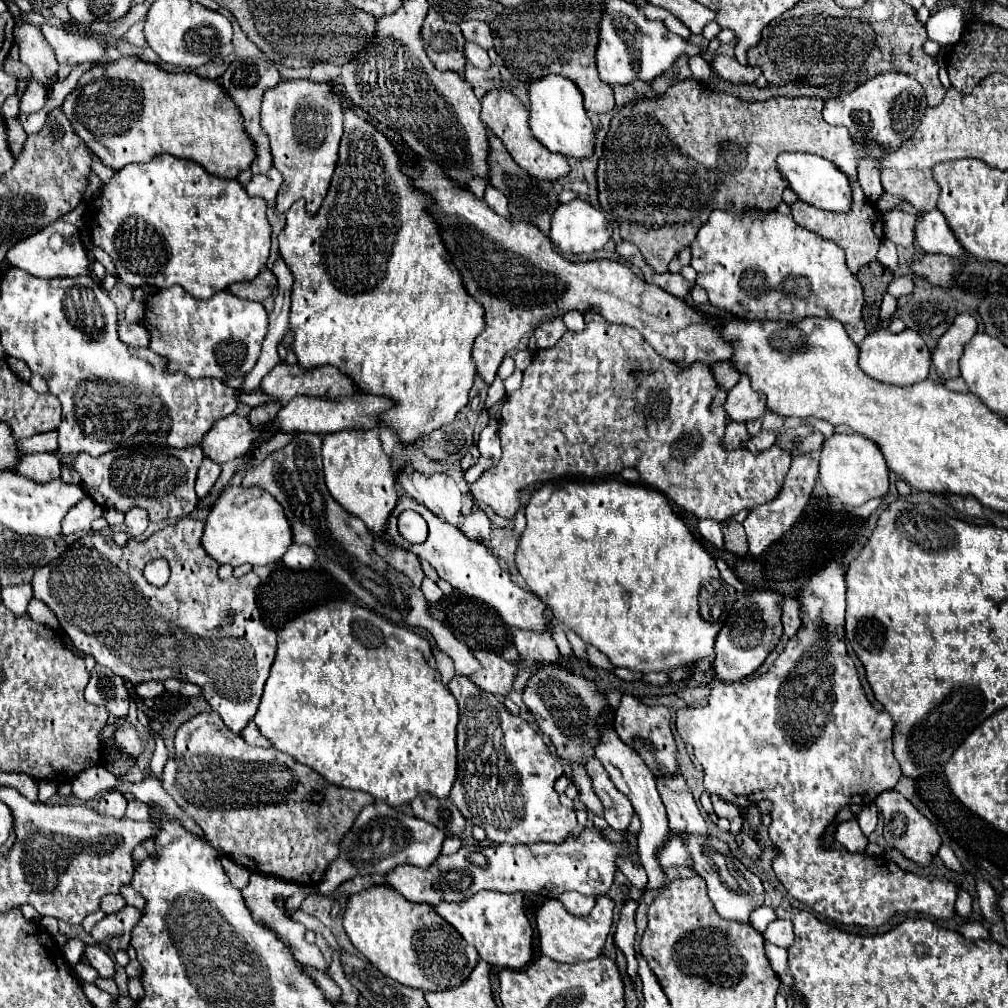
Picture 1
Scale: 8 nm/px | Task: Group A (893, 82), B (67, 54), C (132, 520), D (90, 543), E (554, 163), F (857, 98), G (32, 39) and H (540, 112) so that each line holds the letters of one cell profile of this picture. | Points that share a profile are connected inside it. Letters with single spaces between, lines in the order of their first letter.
A F
B
C
D
E
G
H

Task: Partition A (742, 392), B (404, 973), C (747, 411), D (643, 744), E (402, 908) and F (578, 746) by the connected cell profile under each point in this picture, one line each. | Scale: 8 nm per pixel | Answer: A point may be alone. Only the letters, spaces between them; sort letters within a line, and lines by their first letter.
A C
B E
D
F

